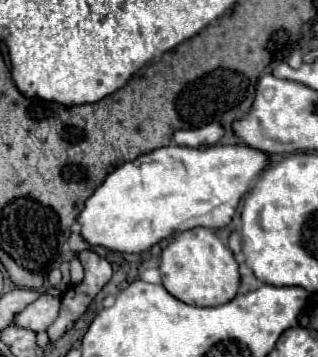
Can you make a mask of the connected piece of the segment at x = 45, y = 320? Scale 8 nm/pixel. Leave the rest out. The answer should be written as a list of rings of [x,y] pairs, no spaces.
[[[40,295],[34,303],[30,303],[18,317],[16,325],[32,329],[32,331],[46,331],[48,325],[58,317],[60,311],[60,297]]]

